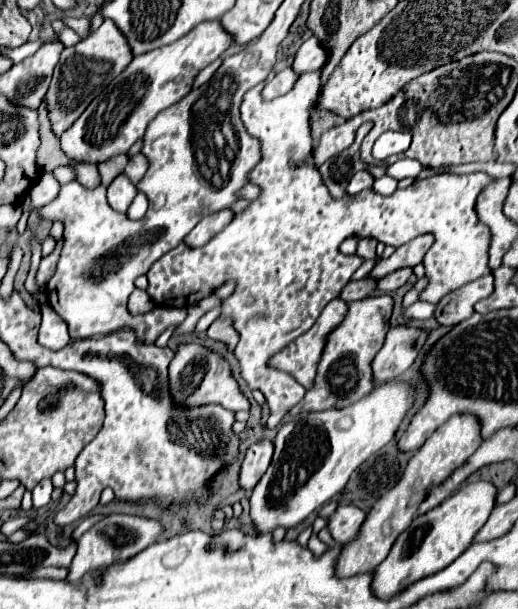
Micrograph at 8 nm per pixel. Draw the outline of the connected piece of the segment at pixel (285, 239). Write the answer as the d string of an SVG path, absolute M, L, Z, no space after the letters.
M320 70L318 72L308 72L300 76L294 84L294 88L272 100L264 102L260 96L260 90L264 88L264 82L254 86L246 96L240 106L242 112L242 122L246 130L262 140L262 158L260 162L250 172L248 178L250 183L258 184L262 188L262 196L256 198L244 212L236 214L234 220L220 232L216 234L206 246L200 248L190 248L184 242L176 246L174 250L166 252L158 262L152 264L148 270L148 294L158 306L176 306L176 308L188 308L194 306L196 302L212 296L224 282L234 280L236 290L222 300L222 312L220 318L230 318L234 324L234 330L240 334L240 342L234 350L236 360L240 362L240 372L242 378L248 382L248 386L254 390L260 390L266 396L266 402L270 406L270 418L266 422L268 428L276 428L284 414L290 412L292 406L296 406L304 394L306 388L302 388L292 376L288 376L282 370L276 370L270 366L270 358L284 350L294 338L304 334L324 306L340 294L340 290L348 284L350 276L354 270L364 262L358 254L342 254L338 246L342 240L346 240L352 234L358 234L360 238L364 236L374 236L378 242L384 242L388 246L402 246L410 242L412 238L432 232L436 236L436 242L424 256L424 266L426 266L426 276L428 276L428 288L420 295L420 300L436 304L444 294L490 274L488 266L488 250L492 242L492 232L490 228L478 220L476 212L476 200L480 192L494 182L494 178L486 172L472 172L472 174L440 174L432 176L426 180L416 180L408 188L398 189L392 196L382 196L374 190L364 190L356 196L346 196L340 200L334 200L328 194L328 188L322 182L322 176L318 168L306 160L312 158L312 136L310 136L310 122L308 122L308 110L318 96L320 88Z

